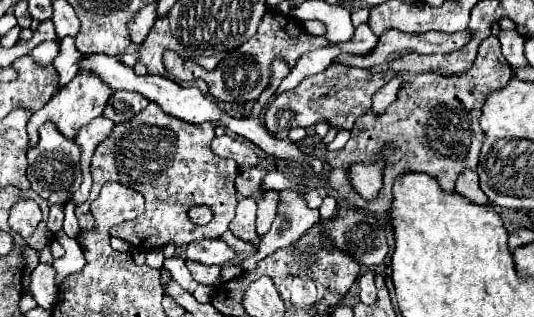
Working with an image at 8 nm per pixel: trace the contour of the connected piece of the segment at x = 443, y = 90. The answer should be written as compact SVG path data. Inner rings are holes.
M489 37L479 45L479 53L475 59L475 65L463 73L463 75L455 75L455 77L439 77L437 73L425 73L425 75L417 75L413 79L409 79L405 83L405 87L399 91L397 101L389 107L387 113L383 115L373 115L373 113L365 113L359 117L359 121L355 123L355 127L351 129L351 139L347 141L347 145L341 151L333 151L327 153L327 165L331 167L329 171L329 183L337 189L337 193L341 197L347 199L349 205L359 207L359 209L367 209L375 215L379 213L387 213L391 209L393 203L393 183L399 175L403 173L427 173L433 179L437 179L439 187L445 193L455 193L455 179L459 173L463 173L465 169L477 169L479 165L479 151L483 145L483 129L479 127L479 115L481 115L481 107L483 107L483 99L487 99L487 95L491 95L497 89L503 89L509 81L513 79L513 67L507 63L507 59L501 53L499 47L499 39L497 37ZM385 143L395 145L395 149L389 155L389 165L385 169L385 179L383 179L383 189L379 193L379 197L373 203L365 203L347 183L345 179L345 163L357 163L357 161L365 161L371 159L377 151L381 151L381 147Z

